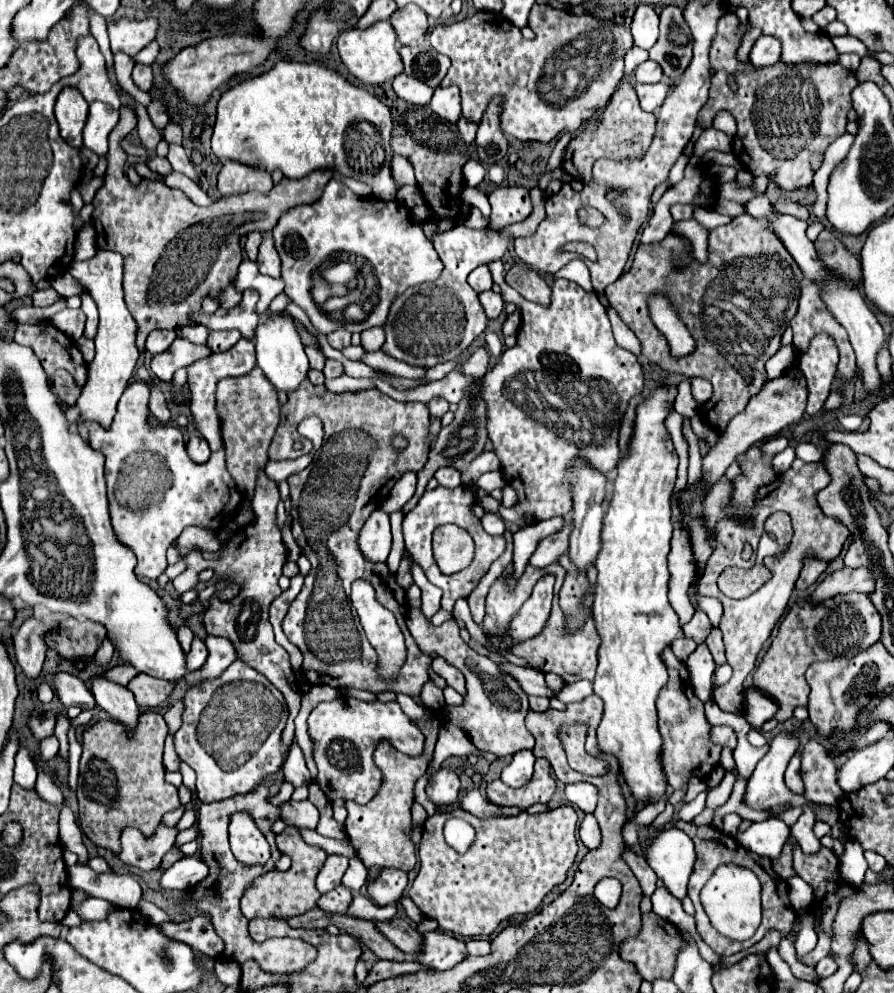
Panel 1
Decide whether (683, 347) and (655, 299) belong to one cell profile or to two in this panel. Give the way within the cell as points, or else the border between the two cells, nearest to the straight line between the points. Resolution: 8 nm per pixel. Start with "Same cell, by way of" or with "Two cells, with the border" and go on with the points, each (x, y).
Same cell, by way of (668, 324)

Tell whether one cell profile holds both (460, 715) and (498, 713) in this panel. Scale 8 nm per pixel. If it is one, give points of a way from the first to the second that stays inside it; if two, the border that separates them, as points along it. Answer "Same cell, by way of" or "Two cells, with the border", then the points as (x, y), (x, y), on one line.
Same cell, by way of (479, 714)

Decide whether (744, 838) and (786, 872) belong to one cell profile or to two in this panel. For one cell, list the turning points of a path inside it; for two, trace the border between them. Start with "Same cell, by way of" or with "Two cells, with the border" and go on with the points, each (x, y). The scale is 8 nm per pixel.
Two cells, with the border (771, 860), (776, 860), (776, 858), (780, 856), (780, 854), (782, 853), (782, 848), (784, 847), (786, 840), (788, 839), (788, 836), (791, 835)

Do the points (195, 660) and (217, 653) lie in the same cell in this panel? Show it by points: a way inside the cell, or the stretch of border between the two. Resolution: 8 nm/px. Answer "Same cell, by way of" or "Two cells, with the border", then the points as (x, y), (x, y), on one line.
Two cells, with the border (189, 673), (200, 670), (206, 663), (208, 649), (206, 648), (205, 641)

